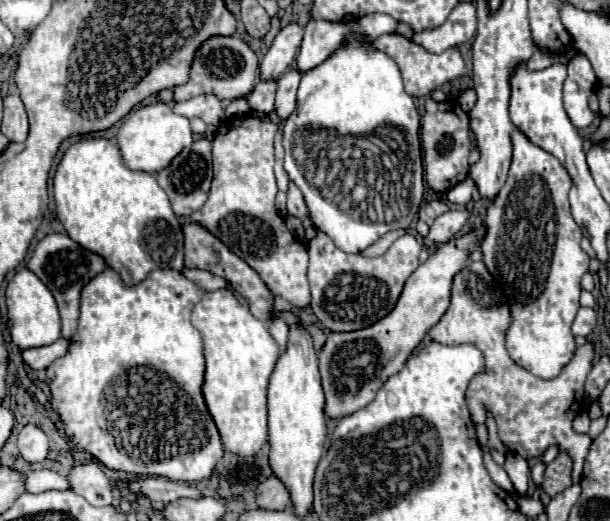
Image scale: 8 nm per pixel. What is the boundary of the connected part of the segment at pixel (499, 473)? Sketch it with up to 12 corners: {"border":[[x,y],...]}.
{"border":[[488,451],[484,465],[496,485],[514,491],[504,467],[496,465]]}

